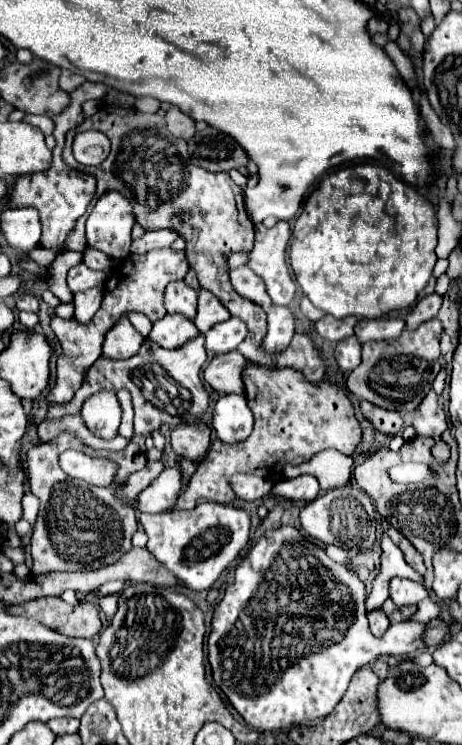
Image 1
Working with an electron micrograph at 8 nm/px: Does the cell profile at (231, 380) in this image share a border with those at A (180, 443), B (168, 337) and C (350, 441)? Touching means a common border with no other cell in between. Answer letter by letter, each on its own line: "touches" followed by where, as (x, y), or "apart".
A: apart
B: apart
C: touches (242, 379)

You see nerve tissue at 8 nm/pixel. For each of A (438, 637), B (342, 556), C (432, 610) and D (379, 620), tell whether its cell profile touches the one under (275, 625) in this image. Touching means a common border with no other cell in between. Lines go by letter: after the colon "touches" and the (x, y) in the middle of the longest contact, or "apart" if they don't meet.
A: touches (423, 637)
B: touches (332, 558)
C: touches (416, 622)
D: touches (370, 629)

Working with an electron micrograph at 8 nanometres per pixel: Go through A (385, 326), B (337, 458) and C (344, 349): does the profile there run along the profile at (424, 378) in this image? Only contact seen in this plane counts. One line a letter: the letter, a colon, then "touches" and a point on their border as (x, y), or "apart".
A: touches (385, 339)
B: apart
C: touches (359, 362)

